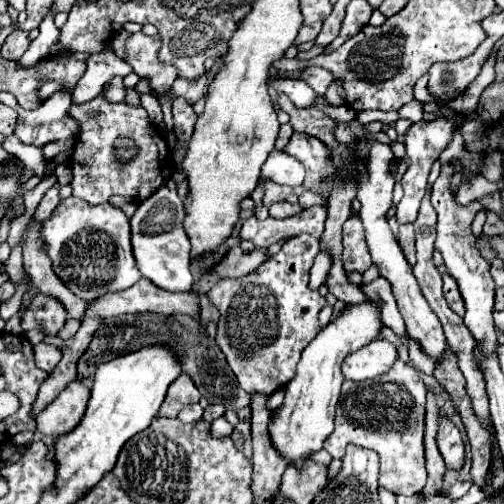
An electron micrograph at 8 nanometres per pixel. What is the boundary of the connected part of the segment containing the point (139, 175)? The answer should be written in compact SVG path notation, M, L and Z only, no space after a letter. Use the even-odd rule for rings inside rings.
M102 95L92 99L90 103L84 103L80 107L72 105L70 115L80 123L80 135L74 145L72 153L72 189L74 197L86 199L90 205L106 203L112 195L122 195L126 199L148 199L154 191L160 189L164 179L170 179L172 175L172 155L166 147L164 139L158 137L160 131L154 123L150 123L148 113L142 107L130 107L126 103L108 103ZM128 137L136 143L138 153L130 161L118 161L114 155L114 139ZM96 139L102 139L96 143ZM166 153L166 155L160 155Z

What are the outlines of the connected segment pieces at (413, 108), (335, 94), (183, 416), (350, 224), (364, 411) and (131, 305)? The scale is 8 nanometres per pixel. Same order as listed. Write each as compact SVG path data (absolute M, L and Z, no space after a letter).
M416 99L412 103L406 103L402 107L402 111L398 113L398 117L400 119L410 119L410 121L420 121L424 117L424 103L420 103Z
M334 79L326 91L326 99L332 103L332 105L346 105L346 91L344 91L344 85L340 83L340 79Z
M198 403L188 405L188 407L184 407L184 409L178 413L178 419L180 419L182 423L196 423L196 421L202 419L202 407L200 407Z
M350 217L344 223L344 269L364 273L370 267L368 245L364 239L364 227L358 217Z
M396 361L394 367L368 381L342 385L342 393L336 405L336 429L324 441L324 449L340 459L348 443L368 447L380 457L380 477L378 487L392 491L394 495L416 495L426 485L426 467L424 467L424 405L426 405L426 385L420 379L420 373L404 363Z
M144 277L136 285L132 285L130 289L126 289L122 293L108 293L108 295L88 303L88 317L118 317L118 315L126 315L126 313L144 313L144 311L164 313L164 315L182 313L182 315L196 317L200 313L200 303L198 303L198 295L194 291L186 291L186 293L164 291Z

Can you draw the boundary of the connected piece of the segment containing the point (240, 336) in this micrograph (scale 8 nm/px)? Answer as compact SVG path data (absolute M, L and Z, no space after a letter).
M292 237L276 255L252 271L252 275L220 279L206 293L220 311L216 343L246 393L260 391L272 395L276 389L284 387L296 373L300 353L320 331L318 311L326 301L320 293L308 289L308 271L318 251L316 237Z

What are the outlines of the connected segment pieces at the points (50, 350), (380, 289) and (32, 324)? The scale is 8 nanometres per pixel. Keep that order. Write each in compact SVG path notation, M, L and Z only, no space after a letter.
M42 341L34 345L34 353L36 353L36 365L46 373L52 373L56 363L60 363L60 349L56 345L48 345Z
M378 277L374 279L372 283L366 283L366 285L360 285L364 295L372 301L382 301L382 303L394 303L394 295L392 295L392 285L384 279L384 277Z
M36 295L26 309L22 309L22 327L40 329L46 337L58 337L68 315L54 297Z

